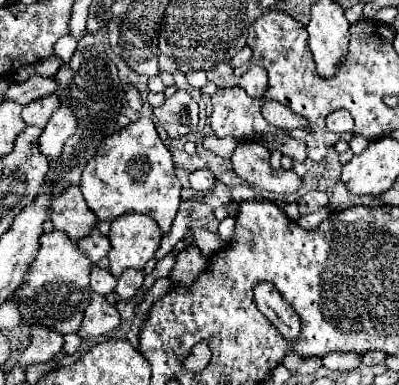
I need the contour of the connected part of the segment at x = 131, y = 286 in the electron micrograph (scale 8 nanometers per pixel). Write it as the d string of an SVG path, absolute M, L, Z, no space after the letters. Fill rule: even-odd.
M129 268L127 272L121 274L117 286L115 286L115 292L123 298L123 300L129 300L137 294L137 290L143 286L143 280L145 280L145 274L143 270L135 270L135 268Z

